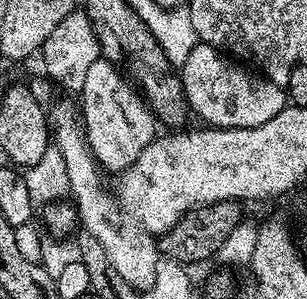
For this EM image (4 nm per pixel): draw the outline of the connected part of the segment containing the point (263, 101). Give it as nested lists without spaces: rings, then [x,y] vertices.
[[[198,42],[190,58],[179,65],[178,75],[184,87],[189,109],[201,116],[205,125],[214,128],[253,128],[270,122],[274,114],[289,107],[287,91],[263,74],[247,72],[243,63],[229,58],[219,48]]]

